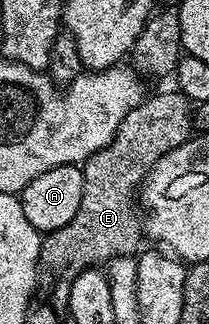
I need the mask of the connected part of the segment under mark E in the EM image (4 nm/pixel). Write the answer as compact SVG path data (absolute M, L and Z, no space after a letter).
M172 90L172 92L159 92L156 96L148 95L140 104L133 106L133 110L129 110L129 114L125 114L125 118L121 118L121 126L117 126L117 134L113 134L113 138L103 146L101 150L97 150L90 158L83 161L81 167L83 169L83 181L85 182L85 190L81 194L81 206L77 210L77 214L73 218L73 222L69 222L65 226L61 226L61 230L56 232L48 232L42 237L41 247L39 250L39 262L44 273L61 274L58 283L63 286L70 285L75 278L76 272L83 271L85 265L99 266L111 259L112 256L135 256L140 251L141 245L139 243L145 240L145 228L139 220L135 217L135 208L137 212L137 193L140 191L143 179L149 174L149 170L153 165L163 157L169 150L173 150L177 146L181 146L187 140L191 139L193 135L193 104L188 100L182 92Z

